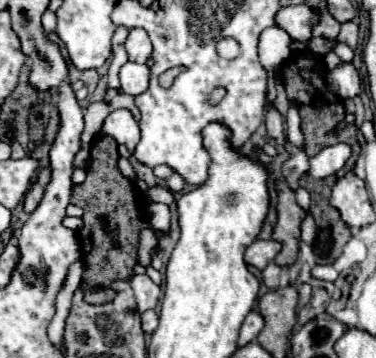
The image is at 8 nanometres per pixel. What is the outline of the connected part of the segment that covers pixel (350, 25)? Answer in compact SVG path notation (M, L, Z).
M344 22L338 34L338 42L348 44L352 50L358 46L358 24L356 22Z

